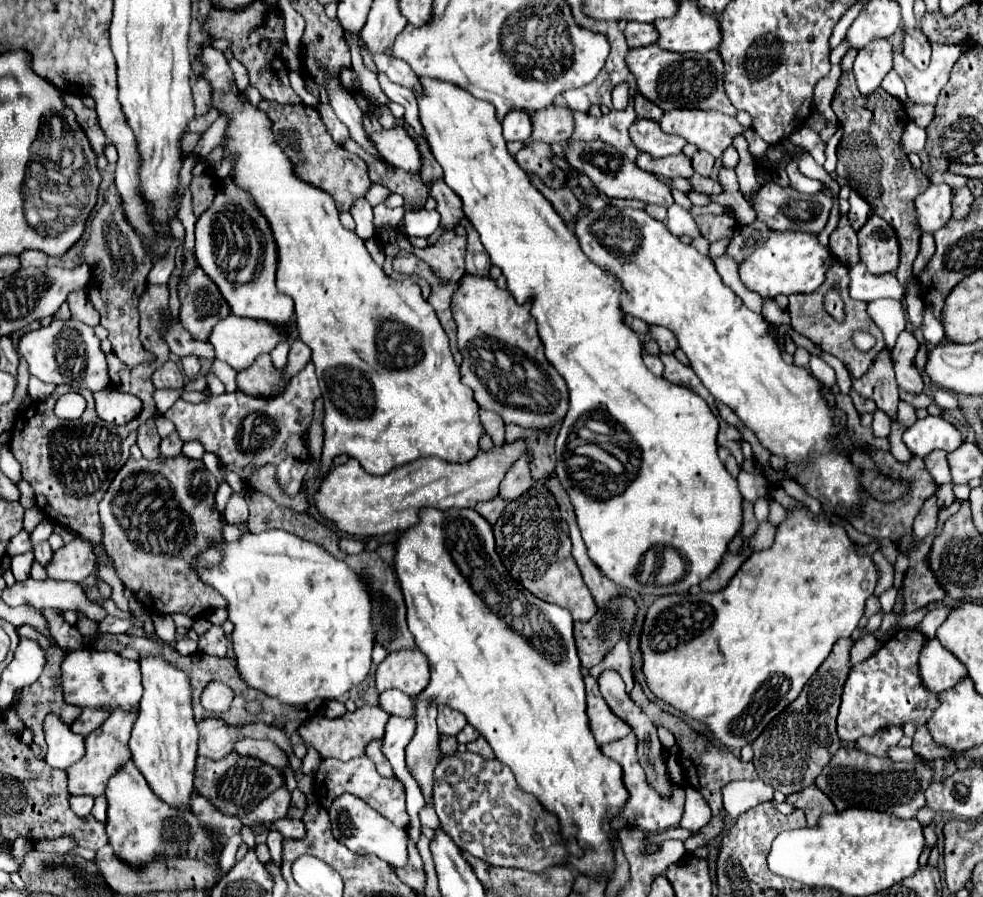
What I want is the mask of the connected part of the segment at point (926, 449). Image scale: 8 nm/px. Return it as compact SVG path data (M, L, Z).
M943 417L917 419L913 427L903 433L903 443L915 455L925 459L931 451L955 451L961 445L961 433Z

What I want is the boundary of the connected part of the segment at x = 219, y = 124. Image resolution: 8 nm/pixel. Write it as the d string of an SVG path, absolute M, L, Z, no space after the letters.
M219 115L198 141L194 153L200 158L208 156L225 139L227 123L229 123L229 119L225 115Z

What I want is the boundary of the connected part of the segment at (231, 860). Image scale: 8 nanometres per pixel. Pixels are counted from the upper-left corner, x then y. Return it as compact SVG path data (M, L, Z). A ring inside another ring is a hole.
M235 835L235 837L231 837L231 841L229 841L229 845L225 847L225 851L221 853L221 867L229 873L231 871L231 867L235 865L235 851L237 851L237 847L243 843L243 837L241 835Z

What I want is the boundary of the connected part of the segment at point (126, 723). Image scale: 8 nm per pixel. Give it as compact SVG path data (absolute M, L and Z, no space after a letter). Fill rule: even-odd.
M117 709L115 713L111 713L107 717L107 721L95 729L89 737L85 737L85 757L81 757L81 761L73 763L65 773L67 773L67 787L71 795L103 795L105 785L109 781L109 777L131 759L129 753L129 733L131 727L135 723L137 713L125 713L121 709Z

